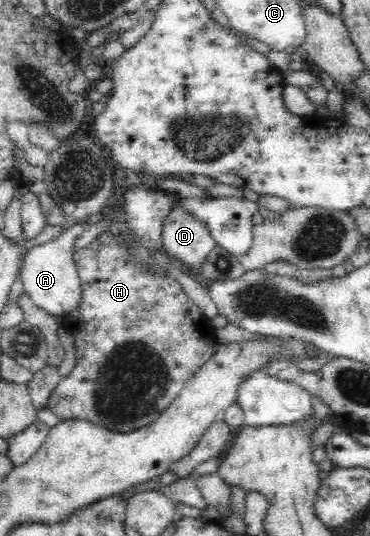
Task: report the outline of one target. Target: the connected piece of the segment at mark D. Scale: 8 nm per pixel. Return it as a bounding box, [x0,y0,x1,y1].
[161,201,216,271]

